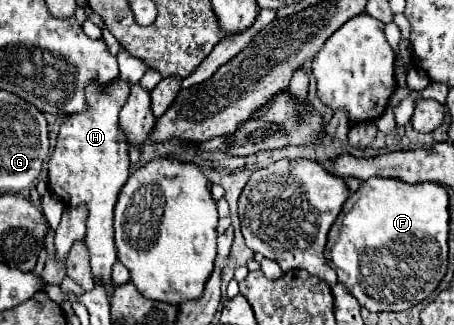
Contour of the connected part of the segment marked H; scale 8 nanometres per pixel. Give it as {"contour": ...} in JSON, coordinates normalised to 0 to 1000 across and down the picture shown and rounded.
{"contour":[[[253,240],[253,258],[244,258],[244,283],[236,283],[236,258],[196,258],[192,345],[156,351],[134,382],[117,480],[108,486],[108,585],[148,634],[170,640],[183,628],[196,646],[187,751],[196,763],[200,837],[209,874],[222,874],[231,886],[240,923],[253,892],[244,831],[258,806],[258,757],[249,738],[249,640],[253,603],[284,542],[284,443],[280,431],[271,431],[271,418],[262,418],[258,400],[258,357],[280,295],[284,265],[262,240]]]}

